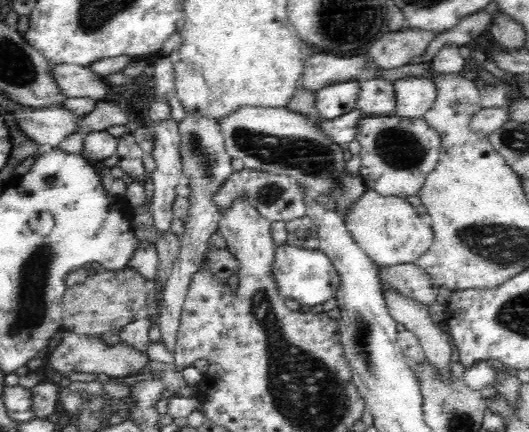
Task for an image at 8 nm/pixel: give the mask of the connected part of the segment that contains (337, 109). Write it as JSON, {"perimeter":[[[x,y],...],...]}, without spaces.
{"perimeter":[[[342,81],[313,92],[314,105],[322,120],[333,120],[354,111],[358,82]]]}

